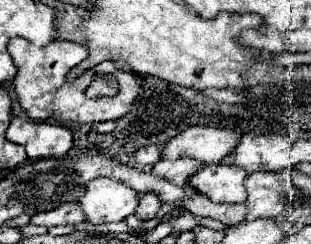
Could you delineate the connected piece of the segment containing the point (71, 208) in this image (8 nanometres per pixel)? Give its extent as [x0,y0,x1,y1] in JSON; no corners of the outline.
[31,203,83,227]

